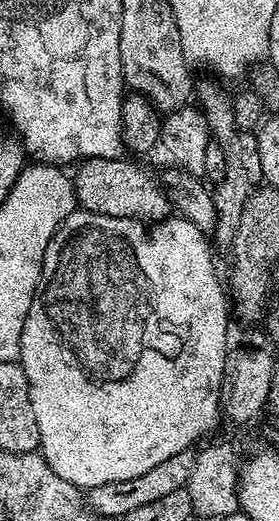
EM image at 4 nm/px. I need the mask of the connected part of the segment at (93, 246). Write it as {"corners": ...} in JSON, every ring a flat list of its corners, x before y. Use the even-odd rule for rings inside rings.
{"corners":[[82,209,68,215,47,245,39,290,31,301,31,309,23,325,19,362,27,373,31,405,35,409,35,421,39,421,39,454,45,458,47,465,51,465,51,469,55,469,55,473,59,473,59,477,63,477,63,481,71,481,71,485,82,489,107,485,107,481,131,481,131,477,140,477,142,473,147,473,147,469,155,469,159,461,167,461,167,457,175,457,175,453,190,450,194,446,192,443,200,444,200,439,208,431,215,430,217,422,223,419,220,385,231,307,222,280,221,283,217,280,217,267,213,264,213,251,205,240,208,239,206,232,200,231,189,219,180,217,154,222,149,227,149,235,144,226,146,224,140,218,120,219]]}

